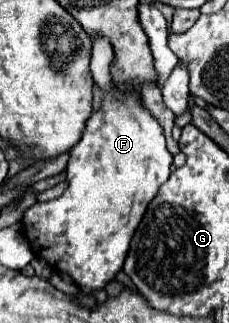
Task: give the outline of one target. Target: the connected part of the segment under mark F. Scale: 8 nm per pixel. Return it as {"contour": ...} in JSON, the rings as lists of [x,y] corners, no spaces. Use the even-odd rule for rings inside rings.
{"contour":[[[116,87],[114,93],[106,95],[104,91],[104,103],[100,111],[88,119],[80,143],[70,151],[70,161],[66,167],[68,187],[60,197],[48,203],[36,203],[24,213],[22,225],[34,255],[48,261],[56,271],[70,275],[82,293],[104,289],[106,283],[114,281],[122,269],[132,235],[148,209],[148,203],[156,197],[160,185],[168,179],[170,165],[172,155],[166,149],[164,131],[158,121],[142,107],[140,93],[122,93]]]}

